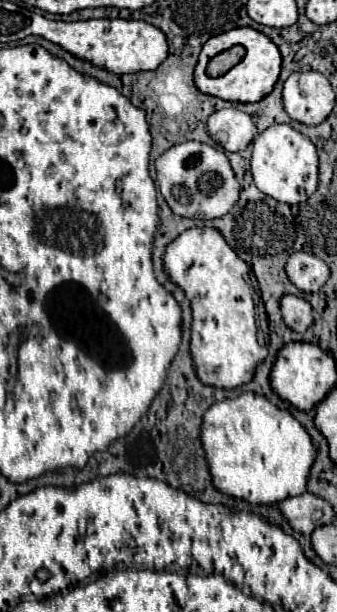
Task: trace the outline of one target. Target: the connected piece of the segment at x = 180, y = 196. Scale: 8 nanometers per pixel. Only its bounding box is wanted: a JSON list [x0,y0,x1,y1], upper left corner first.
[156,141,238,221]

